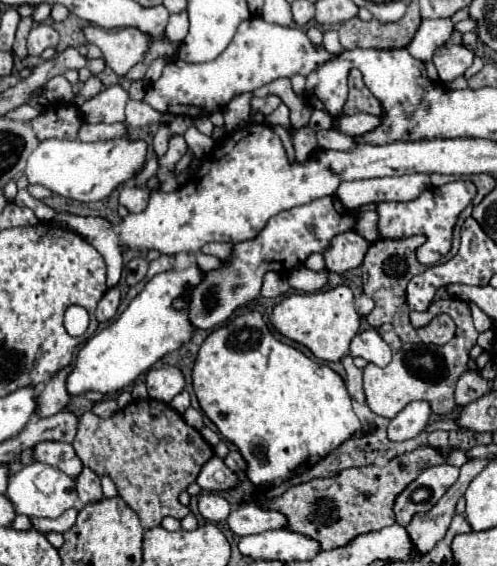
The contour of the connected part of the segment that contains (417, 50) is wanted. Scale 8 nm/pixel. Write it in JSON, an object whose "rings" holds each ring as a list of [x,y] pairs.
{"rings":[[[424,19],[422,25],[418,27],[412,43],[406,47],[408,53],[422,61],[428,63],[438,47],[442,47],[454,33],[454,23],[452,19]]]}

